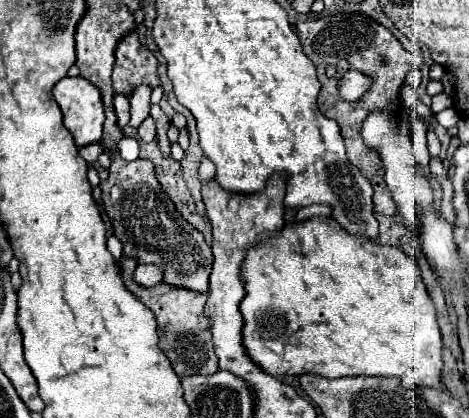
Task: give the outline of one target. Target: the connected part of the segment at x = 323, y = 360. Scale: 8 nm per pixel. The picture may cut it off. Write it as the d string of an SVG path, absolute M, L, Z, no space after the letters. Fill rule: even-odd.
M312 216L302 222L294 220L264 242L248 248L240 276L246 292L244 302L240 302L244 318L242 346L248 358L266 374L396 376L402 378L404 386L442 384L442 340L434 304L418 266L402 250L352 236L332 216Z

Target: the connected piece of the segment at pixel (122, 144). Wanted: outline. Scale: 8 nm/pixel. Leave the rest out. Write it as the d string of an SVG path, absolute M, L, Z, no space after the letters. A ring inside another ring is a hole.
M123 137L117 145L117 151L126 161L134 161L139 158L139 142L132 137Z

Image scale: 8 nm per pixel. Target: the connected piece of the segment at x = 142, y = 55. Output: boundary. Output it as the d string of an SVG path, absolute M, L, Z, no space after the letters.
M130 30L128 36L120 38L114 56L116 56L116 64L112 72L112 82L116 94L130 96L134 88L142 84L150 88L160 86L158 60L146 46L138 42L136 30Z

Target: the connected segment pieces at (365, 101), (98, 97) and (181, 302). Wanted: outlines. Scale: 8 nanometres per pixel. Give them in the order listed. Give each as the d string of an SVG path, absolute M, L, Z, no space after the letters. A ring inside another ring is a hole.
M334 14L334 16L324 16L324 18L312 18L306 22L298 22L296 32L298 32L304 54L314 62L318 70L318 80L322 84L322 90L318 96L320 112L326 118L332 118L338 122L340 132L346 142L348 160L356 168L360 168L362 174L372 182L374 210L382 216L396 214L396 202L392 202L390 190L382 182L384 164L380 162L380 154L376 154L376 150L372 150L364 142L364 138L360 136L360 130L362 130L364 118L368 118L372 110L380 108L382 112L390 112L394 104L400 102L400 86L404 84L406 74L416 66L412 64L412 54L400 44L400 40L390 30L376 24L372 18L360 16L360 14ZM348 70L358 70L370 76L372 80L370 92L366 92L356 102L346 102L338 94L338 80Z
M62 78L54 86L54 98L64 114L64 126L74 136L76 146L94 144L102 138L104 104L100 90L86 78Z
M122 256L120 268L122 268L122 280L130 292L134 292L156 316L158 322L158 336L160 336L160 348L168 356L174 372L184 378L192 374L212 374L218 372L218 358L214 354L212 346L212 332L210 332L210 322L208 316L204 314L204 302L206 294L196 294L194 290L184 290L184 288L174 288L164 282L144 288L134 282L132 270L136 270L138 262L136 258Z

